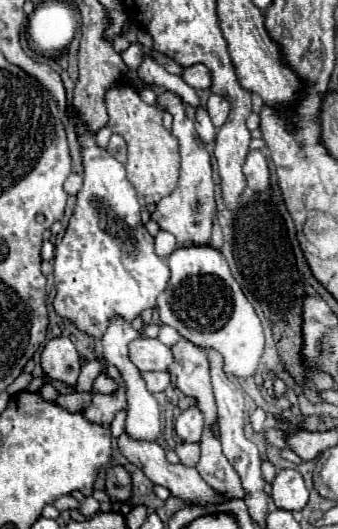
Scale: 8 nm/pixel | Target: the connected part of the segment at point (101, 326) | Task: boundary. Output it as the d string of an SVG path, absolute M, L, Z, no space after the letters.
M78 112L70 114L72 128L82 150L84 184L76 194L76 206L66 234L56 244L54 310L70 320L80 332L102 338L112 318L132 322L144 310L156 308L156 298L170 280L170 268L154 252L154 238L140 220L140 204L132 184L126 180L124 164L96 144L94 132Z

